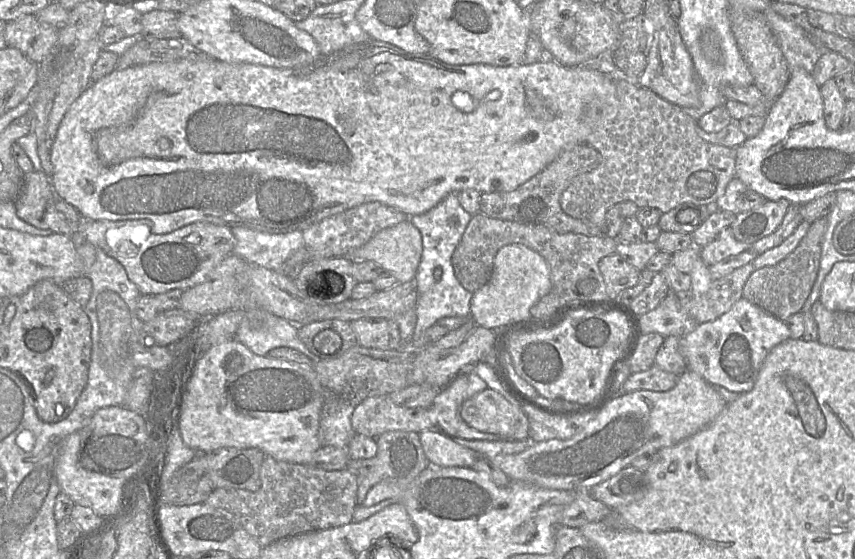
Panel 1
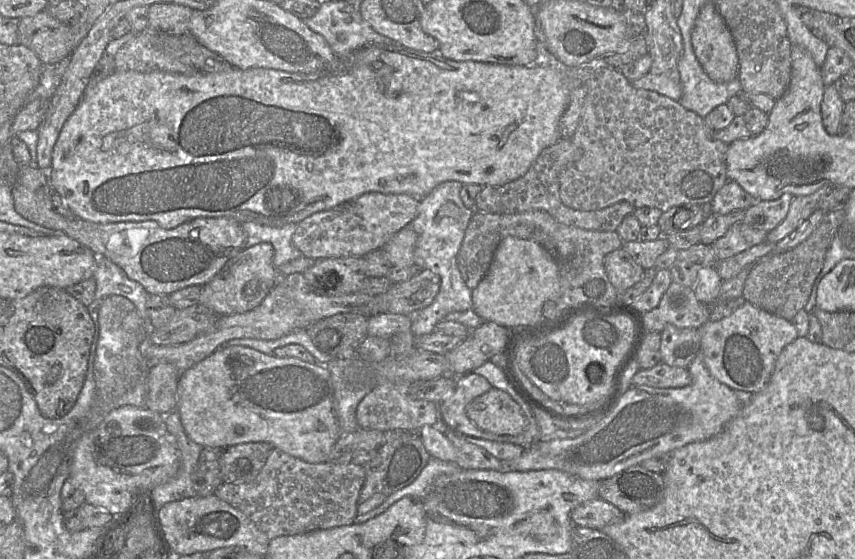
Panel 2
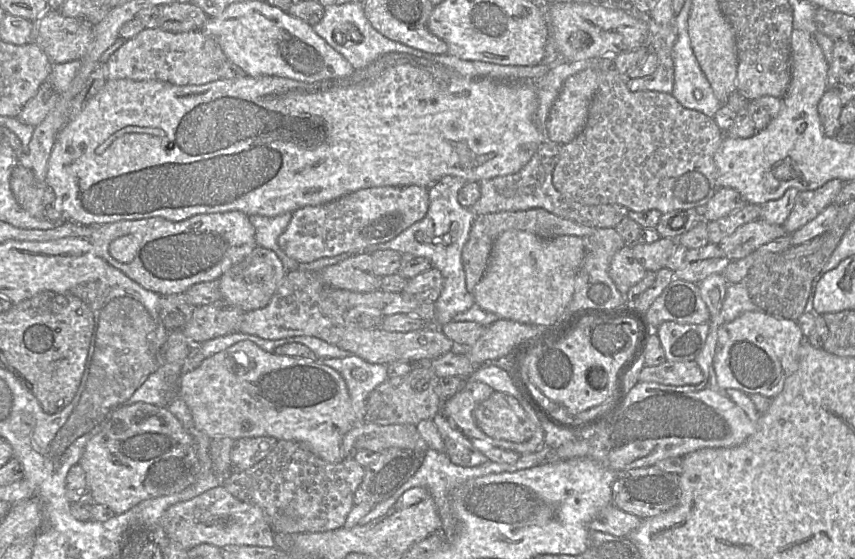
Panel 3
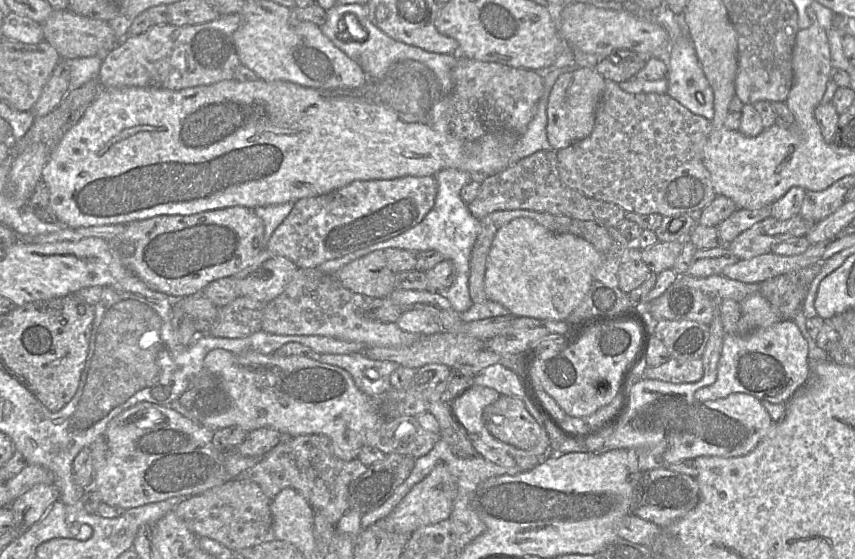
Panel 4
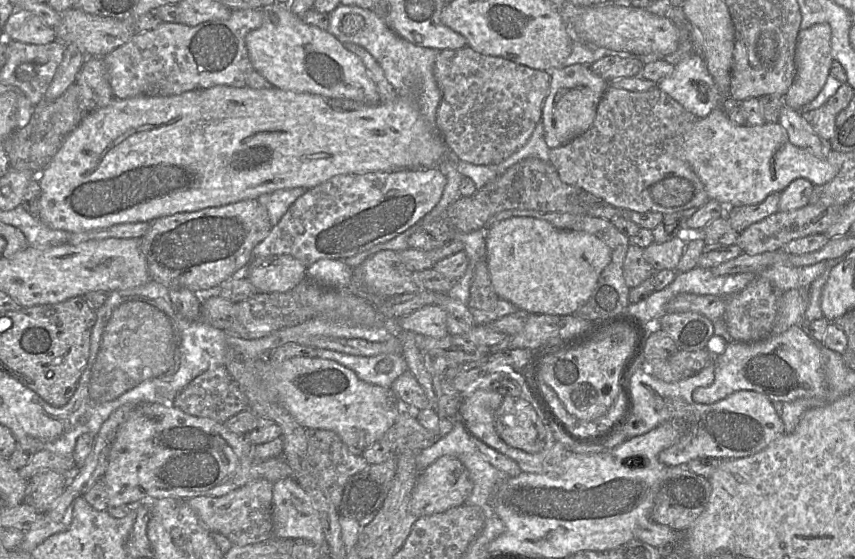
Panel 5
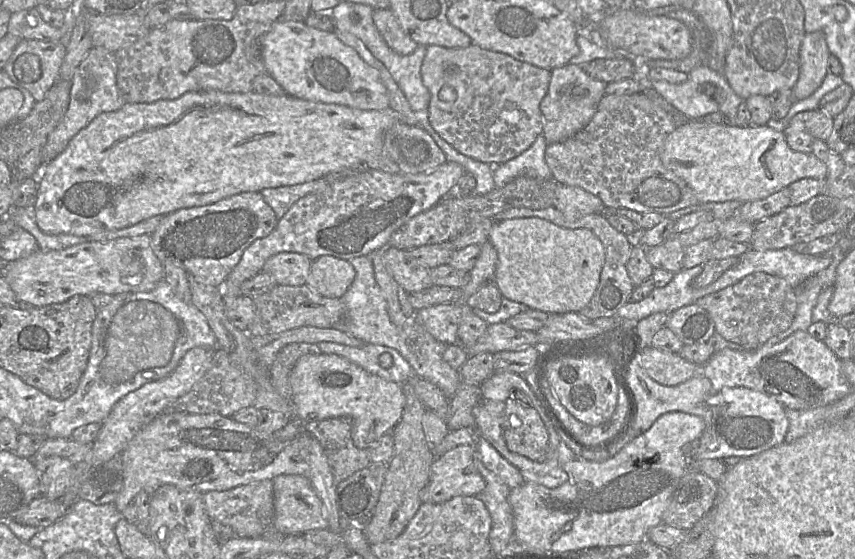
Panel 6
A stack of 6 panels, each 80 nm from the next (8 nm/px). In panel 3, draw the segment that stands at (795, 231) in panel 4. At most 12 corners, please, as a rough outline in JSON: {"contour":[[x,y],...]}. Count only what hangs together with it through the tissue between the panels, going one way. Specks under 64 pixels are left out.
{"contour":[[762,219],[744,224],[718,246],[730,260],[788,235]]}

